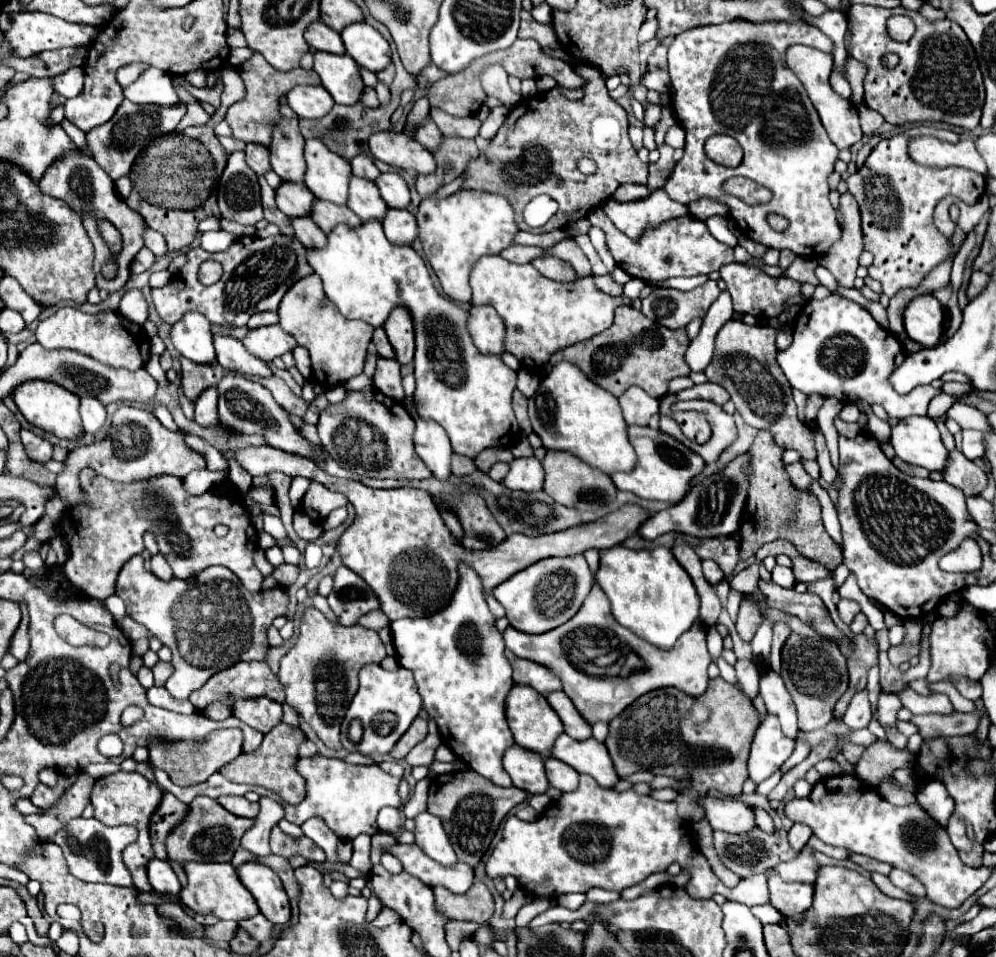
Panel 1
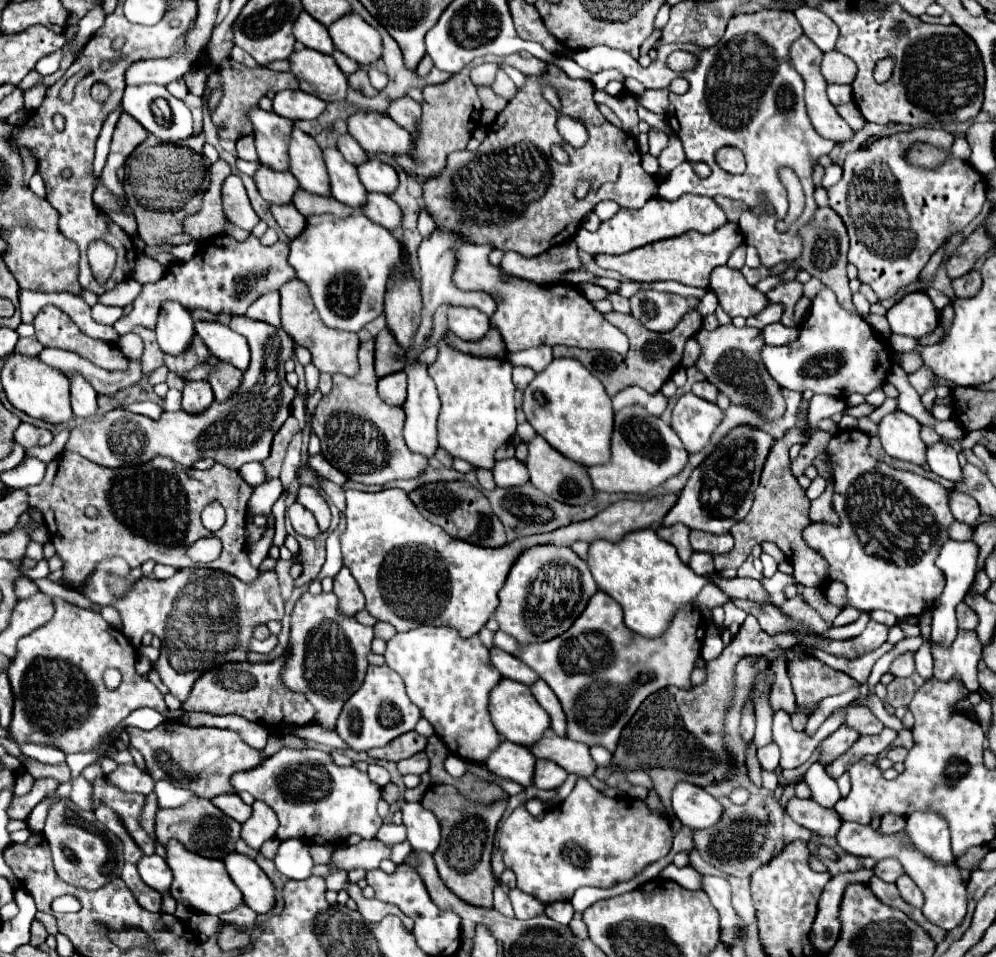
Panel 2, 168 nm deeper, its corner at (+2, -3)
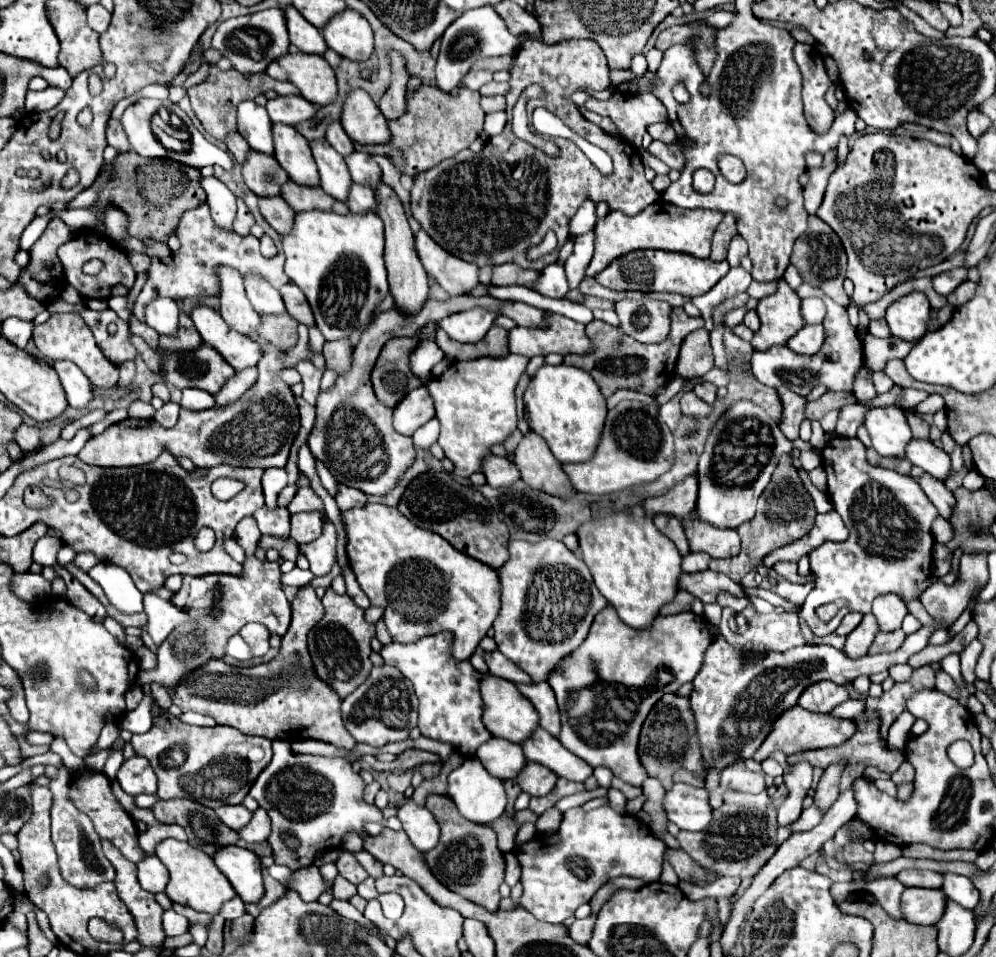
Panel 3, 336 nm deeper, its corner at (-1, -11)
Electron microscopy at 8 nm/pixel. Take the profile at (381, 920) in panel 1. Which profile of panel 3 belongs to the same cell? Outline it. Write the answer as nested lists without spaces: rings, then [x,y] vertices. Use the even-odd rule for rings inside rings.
[[[336,876],[336,880],[334,880],[334,888],[332,888],[332,894],[334,894],[334,898],[346,900],[346,898],[352,898],[352,896],[357,894],[357,887],[354,886],[352,882],[344,880],[342,876]]]

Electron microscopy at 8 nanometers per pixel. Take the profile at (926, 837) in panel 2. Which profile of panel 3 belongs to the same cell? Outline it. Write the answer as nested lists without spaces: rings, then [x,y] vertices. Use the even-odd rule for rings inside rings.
[[[944,874],[946,884],[942,886],[942,890],[946,892],[946,896],[950,900],[954,900],[956,904],[960,904],[966,910],[974,910],[980,896],[978,890],[974,888],[972,880],[966,876],[956,876],[956,874]]]

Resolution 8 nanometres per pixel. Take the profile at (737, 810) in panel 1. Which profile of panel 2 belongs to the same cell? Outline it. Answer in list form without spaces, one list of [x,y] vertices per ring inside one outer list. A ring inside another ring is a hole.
[[[679,782],[673,790],[675,816],[689,828],[711,828],[723,818],[723,806],[703,788],[687,782]]]

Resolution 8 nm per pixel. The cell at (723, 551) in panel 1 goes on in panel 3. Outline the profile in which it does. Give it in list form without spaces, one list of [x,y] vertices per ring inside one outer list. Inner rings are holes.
[[[686,514],[682,524],[692,552],[706,552],[712,558],[730,558],[740,552],[740,536],[736,530],[716,528],[698,520],[694,514]]]

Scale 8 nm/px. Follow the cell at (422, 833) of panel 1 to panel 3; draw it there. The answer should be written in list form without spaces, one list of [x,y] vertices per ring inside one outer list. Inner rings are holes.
[[[408,798],[408,802],[404,802],[398,808],[398,818],[400,818],[402,828],[408,834],[410,842],[420,852],[428,852],[430,848],[434,848],[438,844],[440,826],[438,826],[434,814],[426,806],[418,806],[416,802],[412,802]]]

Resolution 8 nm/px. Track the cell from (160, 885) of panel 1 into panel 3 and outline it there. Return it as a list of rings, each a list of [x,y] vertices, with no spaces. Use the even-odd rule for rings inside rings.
[[[146,854],[146,858],[140,860],[136,866],[138,866],[138,882],[144,890],[152,894],[166,890],[168,872],[166,872],[166,866],[156,856]]]

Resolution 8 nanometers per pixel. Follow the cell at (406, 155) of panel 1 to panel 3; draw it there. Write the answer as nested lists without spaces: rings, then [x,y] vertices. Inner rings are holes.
[[[352,90],[346,96],[340,124],[344,126],[346,134],[360,144],[382,144],[390,140],[386,118],[364,90]]]

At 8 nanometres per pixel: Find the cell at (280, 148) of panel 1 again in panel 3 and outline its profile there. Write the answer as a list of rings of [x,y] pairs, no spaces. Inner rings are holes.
[[[252,100],[238,104],[238,118],[236,118],[238,134],[250,144],[250,148],[258,148],[258,152],[274,154],[272,144],[272,122],[264,106],[258,106]]]

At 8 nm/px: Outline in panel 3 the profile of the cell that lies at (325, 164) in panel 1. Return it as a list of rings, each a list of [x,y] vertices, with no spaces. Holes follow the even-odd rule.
[[[272,124],[274,138],[274,158],[298,184],[318,184],[318,170],[310,152],[308,142],[294,126]]]

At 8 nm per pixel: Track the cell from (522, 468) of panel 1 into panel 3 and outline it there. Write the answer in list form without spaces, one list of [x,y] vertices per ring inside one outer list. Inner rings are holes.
[[[486,456],[482,460],[482,474],[486,476],[486,482],[492,488],[504,488],[514,484],[518,480],[518,468],[514,468],[514,462],[510,458],[500,458],[500,456]]]

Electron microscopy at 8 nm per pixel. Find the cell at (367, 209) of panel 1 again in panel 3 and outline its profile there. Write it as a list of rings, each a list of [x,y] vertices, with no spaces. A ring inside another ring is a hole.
[[[312,140],[310,148],[320,172],[322,190],[326,190],[326,194],[334,196],[336,200],[346,202],[352,180],[350,180],[350,172],[346,172],[344,158],[334,148],[330,148],[326,140]]]

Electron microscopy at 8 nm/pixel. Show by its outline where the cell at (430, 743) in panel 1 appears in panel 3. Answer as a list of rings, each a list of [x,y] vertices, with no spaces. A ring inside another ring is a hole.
[[[406,770],[402,774],[388,774],[388,784],[394,792],[400,792],[404,794],[404,790],[410,786],[410,778],[412,778],[412,772],[414,770]]]

